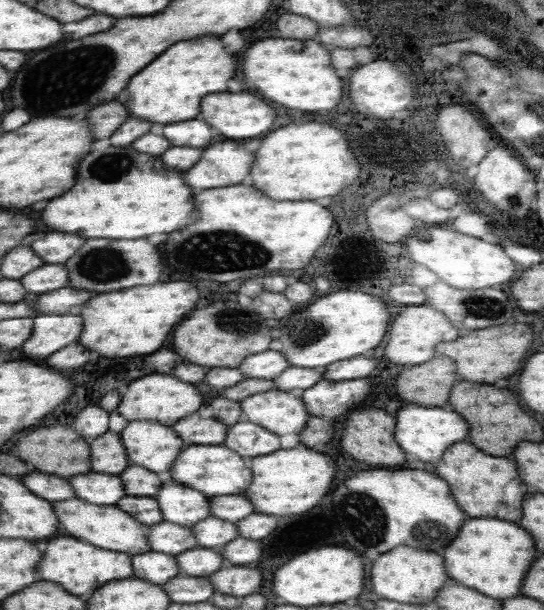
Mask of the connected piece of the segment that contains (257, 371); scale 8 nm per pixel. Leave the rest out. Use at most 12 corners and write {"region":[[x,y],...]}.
{"region":[[266,351],[240,365],[244,377],[273,380],[290,367],[278,351]]}

